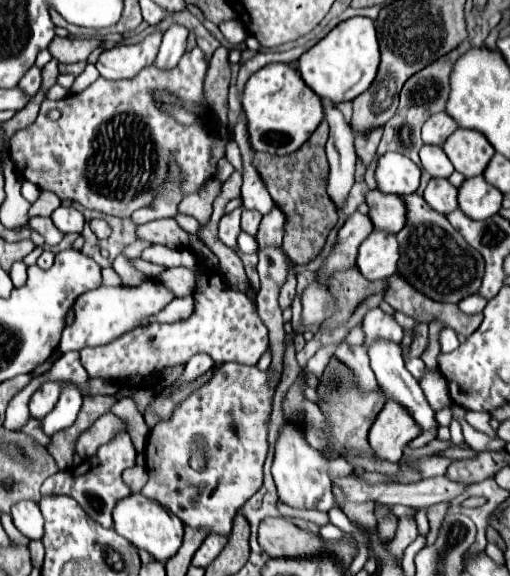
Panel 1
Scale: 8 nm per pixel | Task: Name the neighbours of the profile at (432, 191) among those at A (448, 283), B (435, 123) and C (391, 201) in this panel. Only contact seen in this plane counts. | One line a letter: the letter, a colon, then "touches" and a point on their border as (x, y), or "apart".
A: touches (432, 207)
B: apart
C: apart

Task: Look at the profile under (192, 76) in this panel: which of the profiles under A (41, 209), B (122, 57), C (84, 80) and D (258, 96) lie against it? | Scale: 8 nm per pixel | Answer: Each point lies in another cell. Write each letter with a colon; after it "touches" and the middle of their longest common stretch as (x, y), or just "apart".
A: touches (53, 192)
B: touches (126, 79)
C: touches (85, 87)
D: apart

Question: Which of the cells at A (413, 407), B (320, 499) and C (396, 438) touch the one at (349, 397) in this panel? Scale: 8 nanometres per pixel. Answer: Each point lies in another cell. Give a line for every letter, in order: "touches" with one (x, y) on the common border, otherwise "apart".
A: touches (383, 393)
B: touches (350, 462)
C: touches (370, 446)

